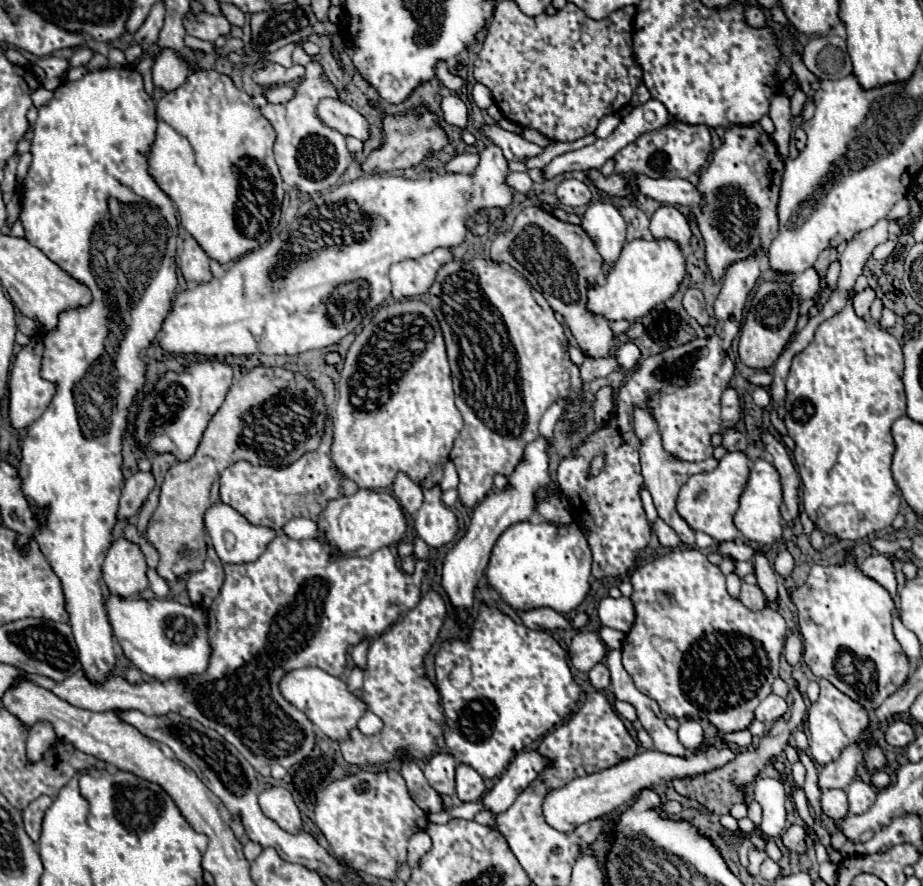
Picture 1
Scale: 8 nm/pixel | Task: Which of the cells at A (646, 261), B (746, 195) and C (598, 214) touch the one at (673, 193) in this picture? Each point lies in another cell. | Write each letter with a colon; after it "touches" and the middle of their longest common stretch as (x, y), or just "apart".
A: apart
B: touches (703, 198)
C: apart

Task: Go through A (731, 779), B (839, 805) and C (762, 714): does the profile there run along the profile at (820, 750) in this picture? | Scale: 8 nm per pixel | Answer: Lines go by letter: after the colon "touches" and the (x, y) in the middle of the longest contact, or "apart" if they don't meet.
A: touches (806, 713)
B: apart
C: apart

